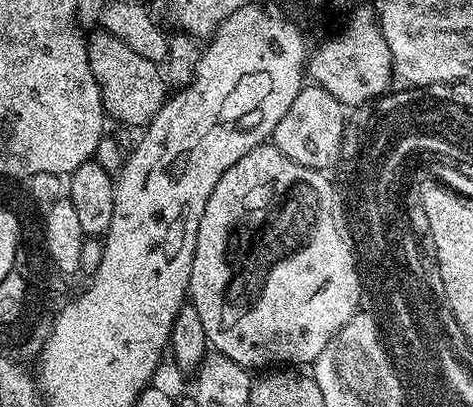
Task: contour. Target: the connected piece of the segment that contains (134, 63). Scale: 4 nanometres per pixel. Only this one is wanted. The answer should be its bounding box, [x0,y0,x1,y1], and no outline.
[86,28,169,130]

